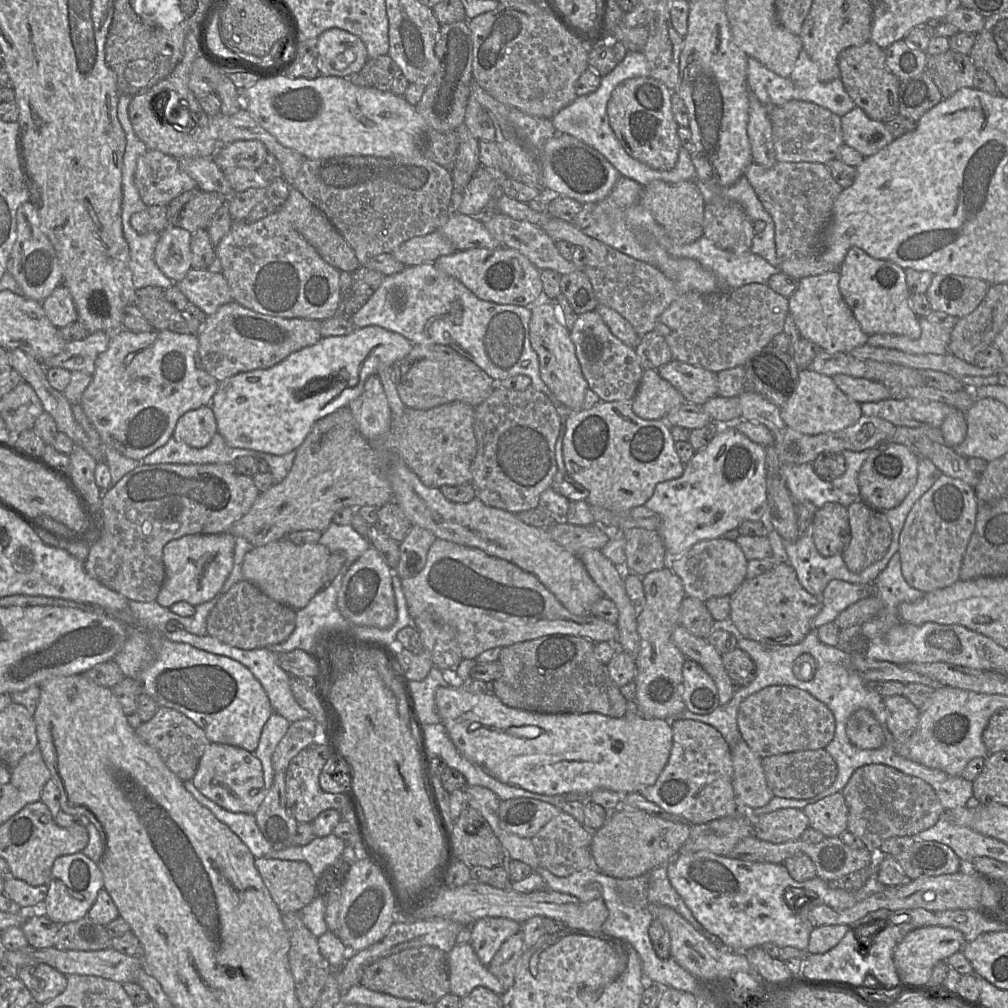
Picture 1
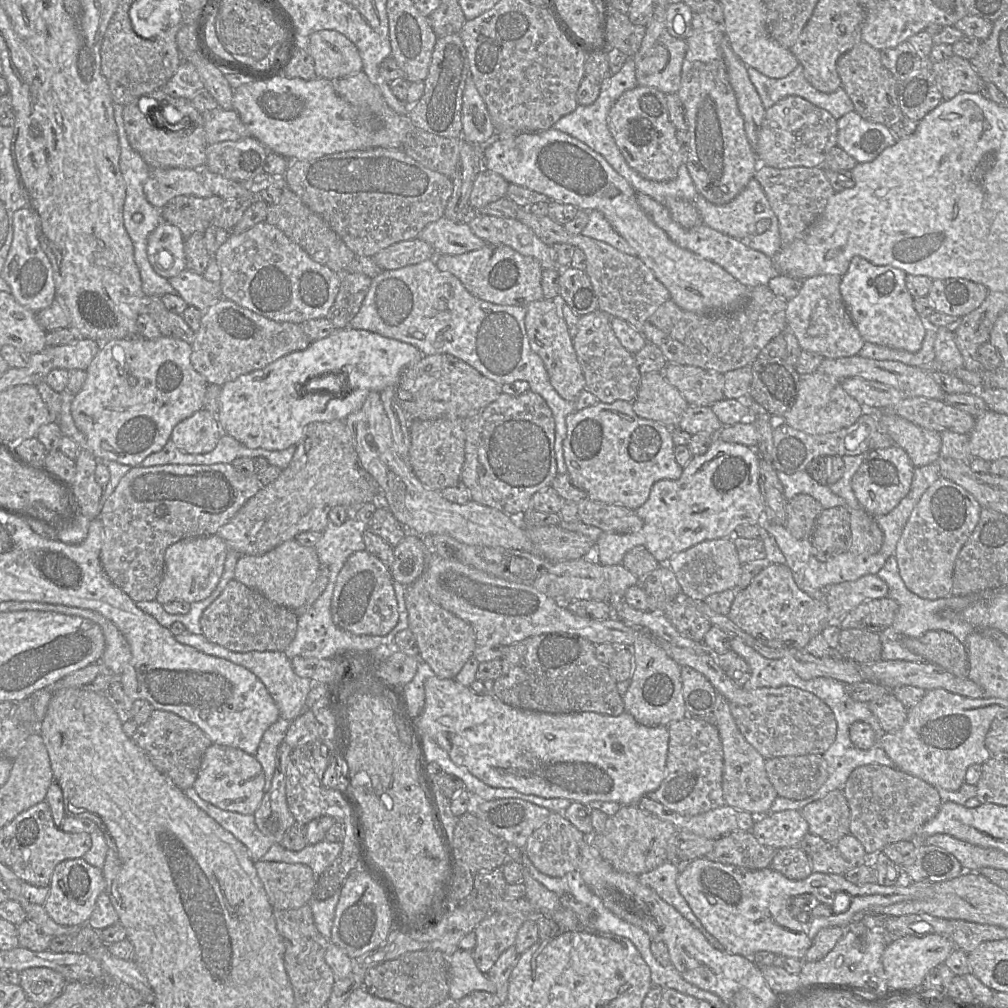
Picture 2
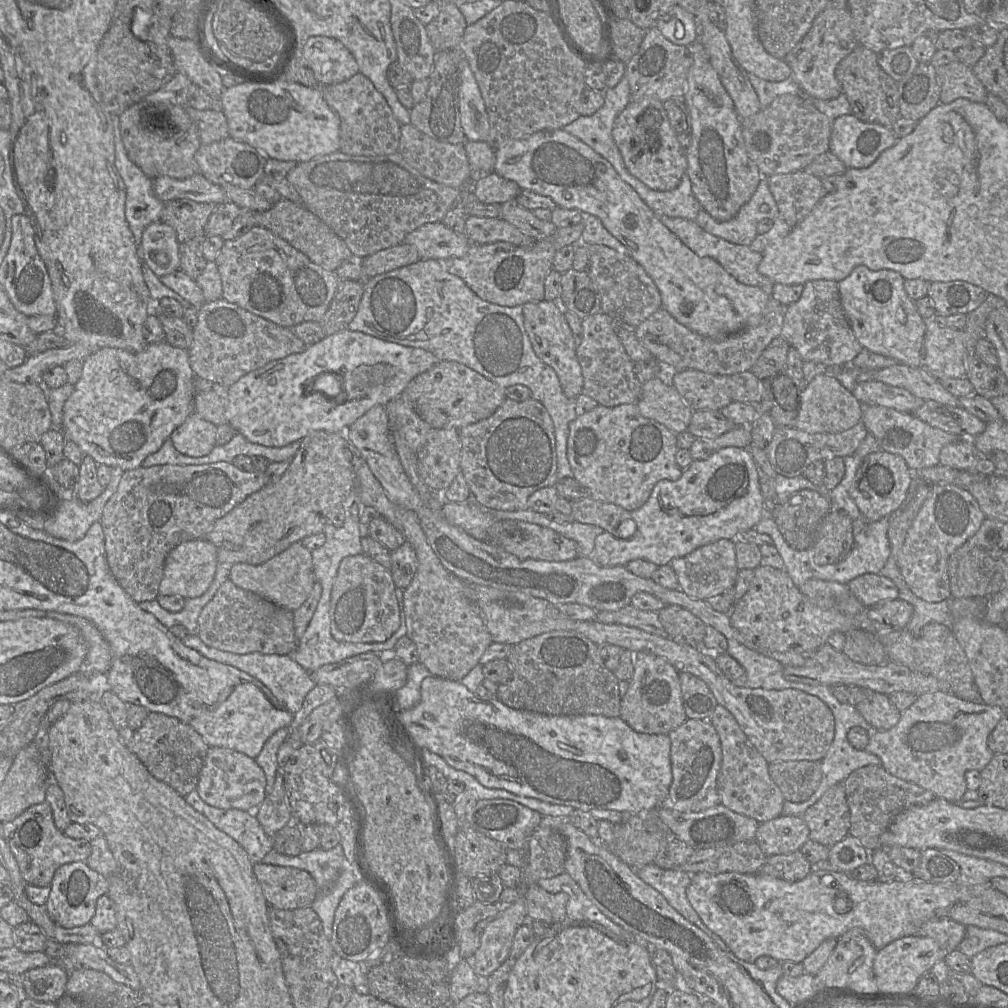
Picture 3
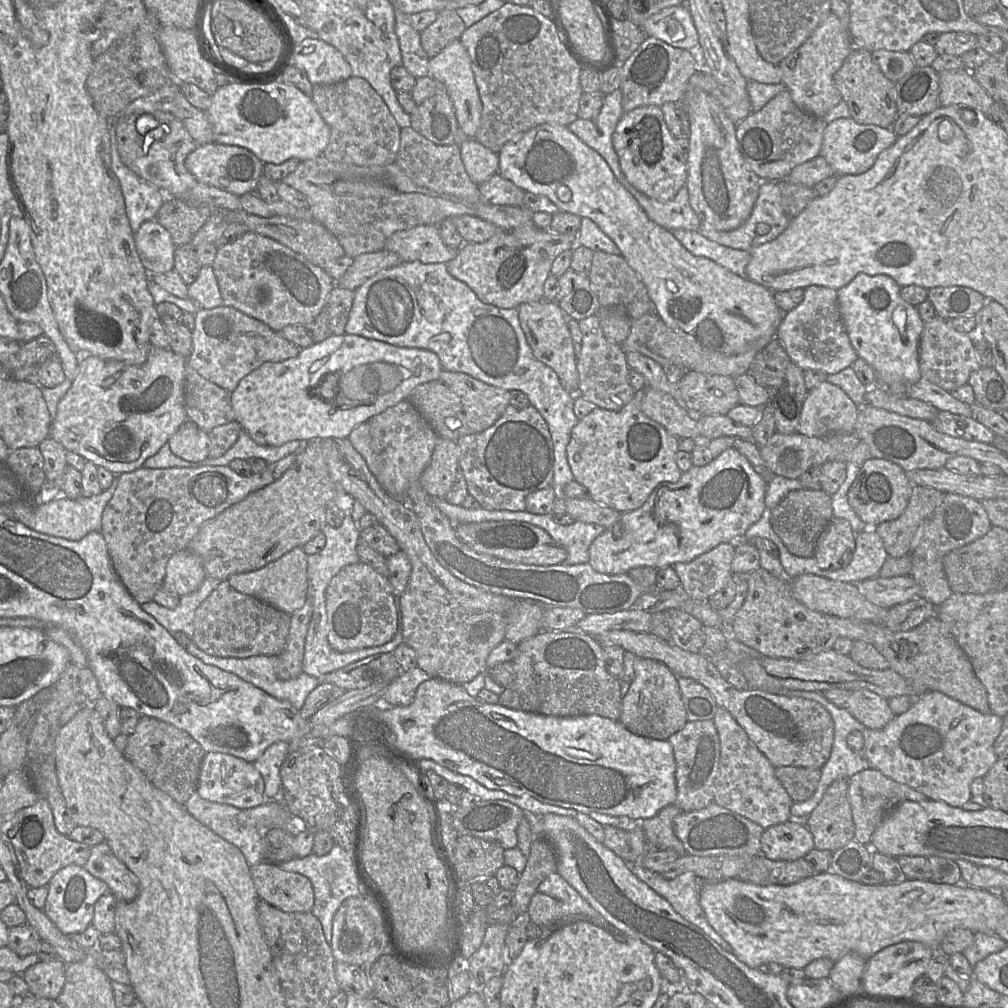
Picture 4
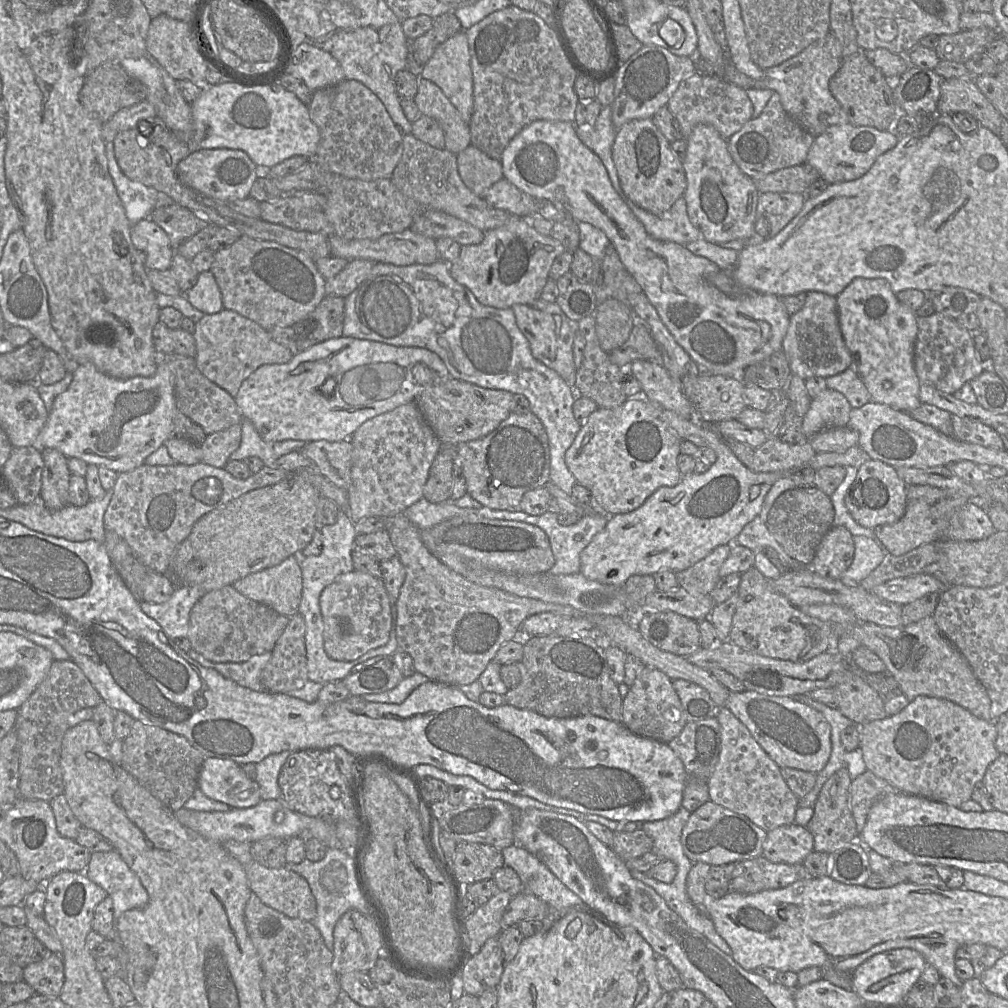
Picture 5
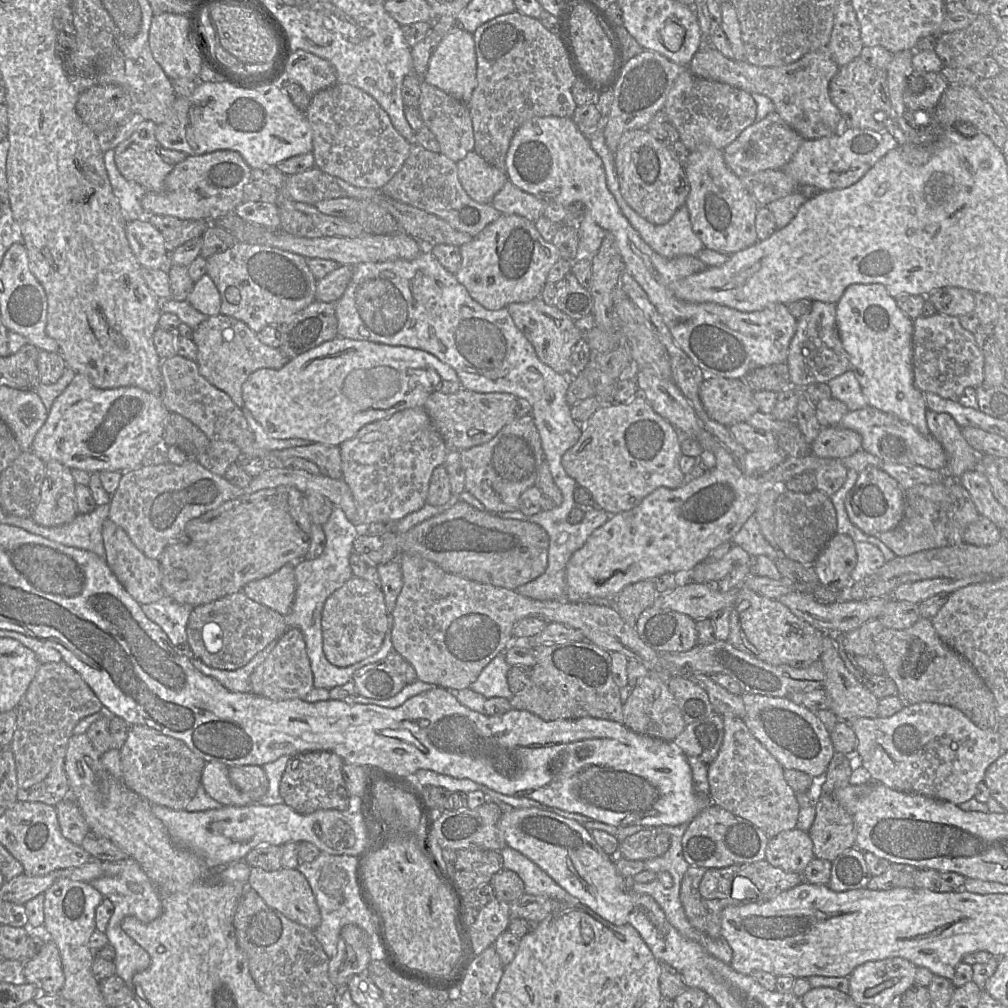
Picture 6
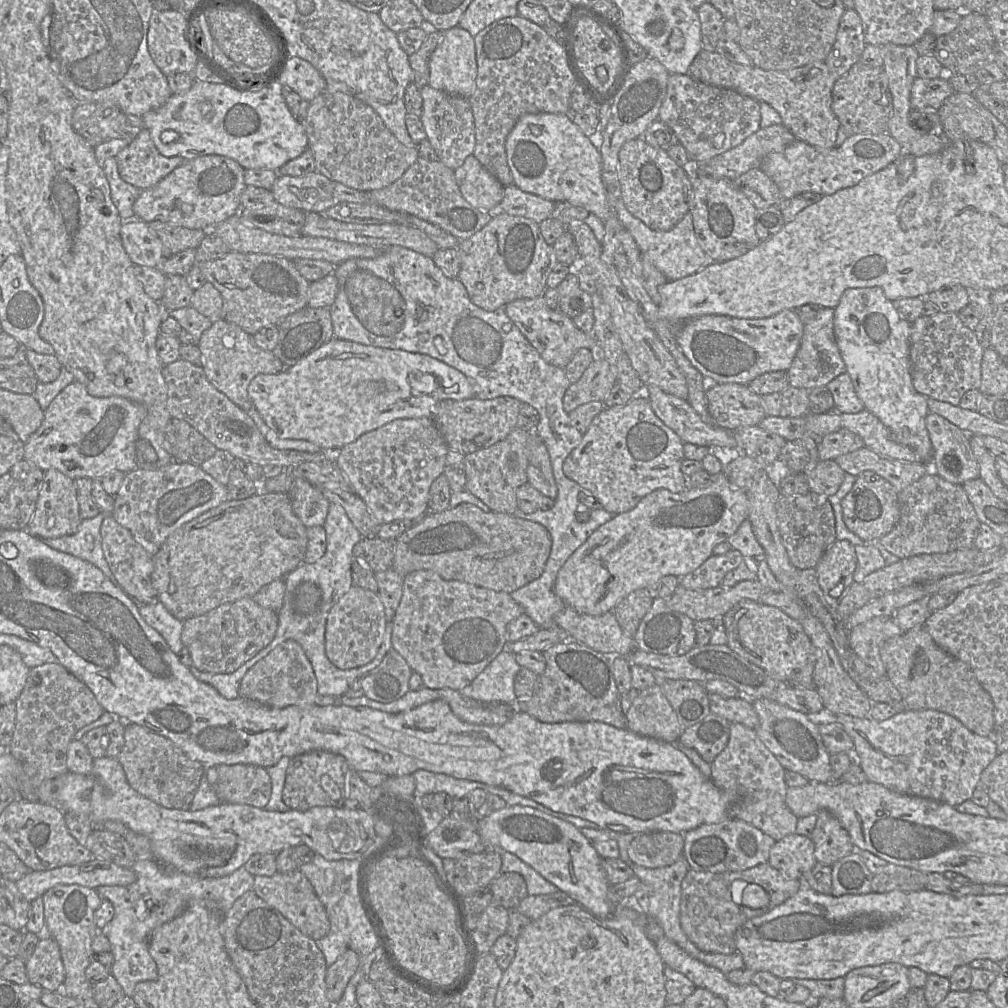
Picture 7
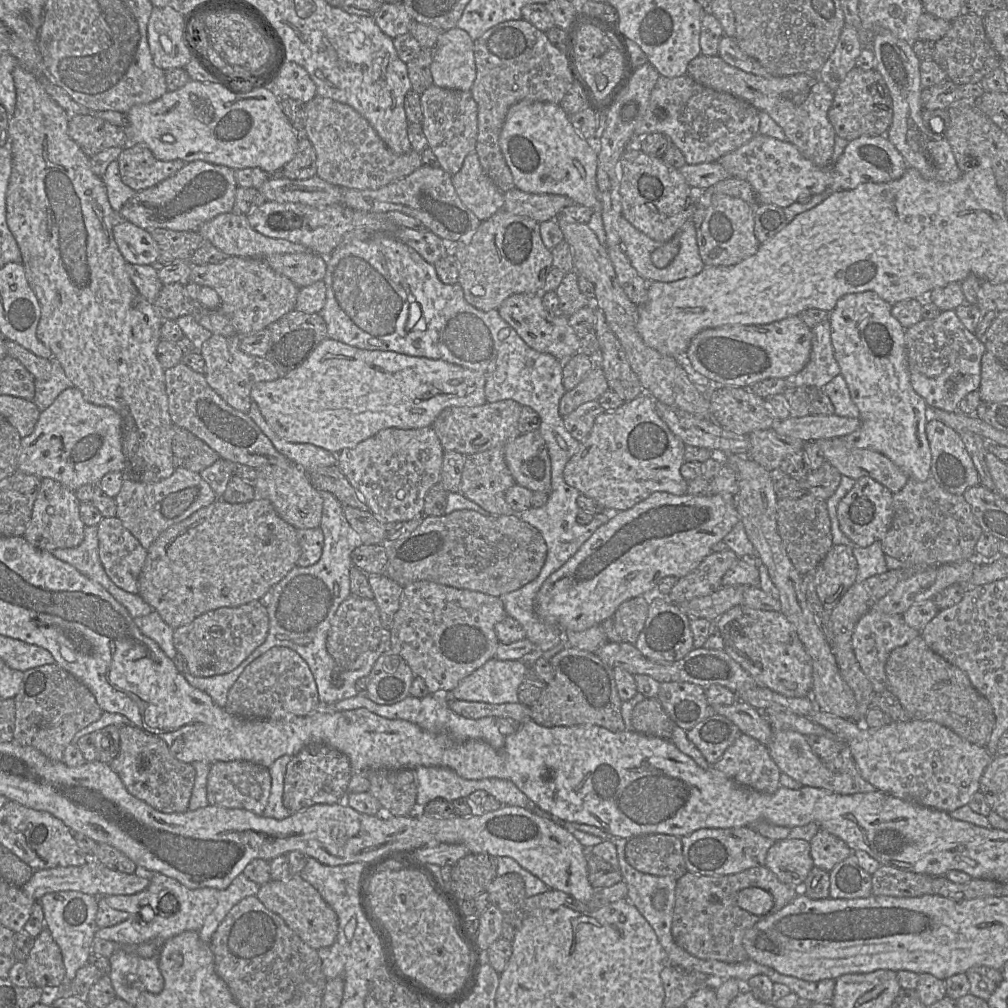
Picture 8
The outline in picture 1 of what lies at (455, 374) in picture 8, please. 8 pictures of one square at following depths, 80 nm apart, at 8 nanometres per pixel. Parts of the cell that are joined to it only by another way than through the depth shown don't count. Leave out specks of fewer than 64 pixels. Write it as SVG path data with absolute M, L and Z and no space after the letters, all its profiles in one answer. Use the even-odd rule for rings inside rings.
M371 325L357 328L347 335L322 337L317 343L291 353L270 368L226 378L219 383L210 404L217 432L232 448L275 455L296 450L318 420L348 406L362 394L369 376L405 358L413 346L403 335ZM328 384L331 386L326 387ZM309 385L311 390L302 393Z

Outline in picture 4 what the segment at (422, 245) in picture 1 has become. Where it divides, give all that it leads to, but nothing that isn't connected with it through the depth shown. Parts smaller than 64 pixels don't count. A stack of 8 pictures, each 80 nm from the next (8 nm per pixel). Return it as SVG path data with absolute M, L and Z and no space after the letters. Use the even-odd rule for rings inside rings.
M384 249L361 254L354 258L353 264L336 282L336 285L354 291L379 271L401 263L403 260L398 254Z

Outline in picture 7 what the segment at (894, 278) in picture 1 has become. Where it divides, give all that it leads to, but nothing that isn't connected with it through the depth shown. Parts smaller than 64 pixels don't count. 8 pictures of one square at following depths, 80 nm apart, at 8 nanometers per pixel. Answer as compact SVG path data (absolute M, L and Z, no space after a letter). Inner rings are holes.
M877 286L845 290L834 309L836 343L857 396L865 409L876 415L889 429L891 438L896 443L910 448L917 456L918 463L927 464L933 457L933 447L926 428L927 398L918 393L912 384L909 355L910 330L911 324L899 316L892 301L887 299L883 290Z

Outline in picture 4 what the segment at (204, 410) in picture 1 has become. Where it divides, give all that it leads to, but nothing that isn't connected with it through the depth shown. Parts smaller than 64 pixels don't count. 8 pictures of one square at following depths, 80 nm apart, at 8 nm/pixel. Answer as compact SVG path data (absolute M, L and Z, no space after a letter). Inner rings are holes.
M190 420L178 428L168 443L172 453L184 460L198 463L209 457L209 434Z

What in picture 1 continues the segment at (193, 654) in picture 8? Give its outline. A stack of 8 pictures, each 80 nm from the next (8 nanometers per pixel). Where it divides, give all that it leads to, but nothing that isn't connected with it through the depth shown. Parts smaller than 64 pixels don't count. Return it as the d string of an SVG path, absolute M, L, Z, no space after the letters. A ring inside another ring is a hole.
M247 580L235 583L216 603L207 617L207 634L230 646L251 650L280 644L295 629L296 610L274 601Z

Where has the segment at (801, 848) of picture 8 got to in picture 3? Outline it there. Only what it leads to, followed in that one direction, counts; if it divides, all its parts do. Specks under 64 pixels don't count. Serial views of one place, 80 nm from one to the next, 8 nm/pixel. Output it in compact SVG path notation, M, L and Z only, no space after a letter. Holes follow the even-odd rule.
M782 814L760 823L755 840L767 856L773 856L800 850L809 838L809 828L803 817Z

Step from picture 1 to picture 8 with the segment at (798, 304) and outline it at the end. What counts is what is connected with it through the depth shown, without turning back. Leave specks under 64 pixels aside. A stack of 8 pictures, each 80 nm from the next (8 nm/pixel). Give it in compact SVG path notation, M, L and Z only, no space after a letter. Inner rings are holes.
M829 319L812 328L811 334L809 361L800 372L785 379L786 388L802 386L823 388L833 378L841 374L840 367L834 357Z

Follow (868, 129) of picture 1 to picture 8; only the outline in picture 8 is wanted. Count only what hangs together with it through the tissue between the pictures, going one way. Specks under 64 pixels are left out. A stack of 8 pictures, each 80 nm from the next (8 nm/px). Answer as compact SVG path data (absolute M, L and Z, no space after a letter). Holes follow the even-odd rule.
M761 134L723 155L717 162L727 171L729 178L747 181L756 192L760 205L773 204L782 209L827 188L841 191L855 189L864 183L888 183L902 177L909 167L885 135L861 136L849 141L840 158L825 168L819 168L806 159L791 142Z

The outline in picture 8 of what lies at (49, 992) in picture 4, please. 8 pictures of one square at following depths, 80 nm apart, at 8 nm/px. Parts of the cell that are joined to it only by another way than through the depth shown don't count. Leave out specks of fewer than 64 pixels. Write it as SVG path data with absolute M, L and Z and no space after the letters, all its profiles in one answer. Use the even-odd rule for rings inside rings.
M47 928L35 938L24 962L32 984L36 987L58 987L66 983L65 967L59 946Z

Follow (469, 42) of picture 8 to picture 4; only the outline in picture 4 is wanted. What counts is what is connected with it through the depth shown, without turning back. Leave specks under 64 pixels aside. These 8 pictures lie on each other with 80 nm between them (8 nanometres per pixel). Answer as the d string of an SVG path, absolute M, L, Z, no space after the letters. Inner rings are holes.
M454 40L429 60L429 75L441 82L451 98L459 128L470 139L474 139L480 126L482 102L475 83L471 60L466 48L459 40Z

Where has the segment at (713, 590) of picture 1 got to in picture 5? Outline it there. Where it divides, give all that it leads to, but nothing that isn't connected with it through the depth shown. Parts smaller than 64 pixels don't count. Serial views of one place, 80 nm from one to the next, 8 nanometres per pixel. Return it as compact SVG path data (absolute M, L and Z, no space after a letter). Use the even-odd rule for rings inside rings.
M728 544L718 546L691 567L675 572L679 586L693 596L710 595L720 579L719 571L730 549L731 545Z

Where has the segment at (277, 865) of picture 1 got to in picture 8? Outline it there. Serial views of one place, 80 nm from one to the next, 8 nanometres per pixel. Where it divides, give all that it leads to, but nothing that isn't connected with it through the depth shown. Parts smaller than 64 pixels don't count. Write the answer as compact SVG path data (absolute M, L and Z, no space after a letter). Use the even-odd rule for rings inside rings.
M300 875L289 880L270 880L262 885L257 898L270 911L278 914L287 925L311 948L318 950L334 944L338 935L338 916L320 893Z

